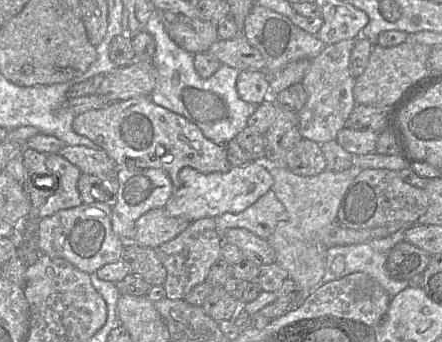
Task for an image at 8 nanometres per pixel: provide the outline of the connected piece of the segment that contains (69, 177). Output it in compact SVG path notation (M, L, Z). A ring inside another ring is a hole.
M59 153L47 154L46 167L57 181L57 190L36 210L36 216L48 217L83 204L78 191L78 180L82 174L79 168Z

